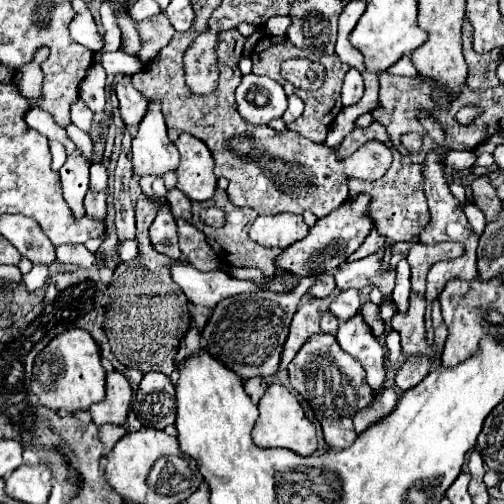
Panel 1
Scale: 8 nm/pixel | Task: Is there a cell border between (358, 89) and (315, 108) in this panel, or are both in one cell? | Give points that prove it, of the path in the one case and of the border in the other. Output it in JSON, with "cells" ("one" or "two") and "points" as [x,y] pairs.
{"cells":"two","points":[[345,107],[341,99],[341,89],[344,83],[344,78],[346,77],[346,74],[351,70],[351,68]]}

